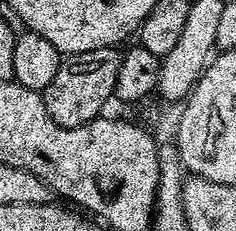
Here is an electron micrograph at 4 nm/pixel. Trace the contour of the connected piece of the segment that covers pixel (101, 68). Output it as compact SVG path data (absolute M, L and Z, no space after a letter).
M119 47L89 49L89 53L66 56L60 62L53 81L49 81L47 88L41 92L49 117L62 127L79 127L82 123L100 118L104 114L103 106L112 102L115 94L120 58Z

